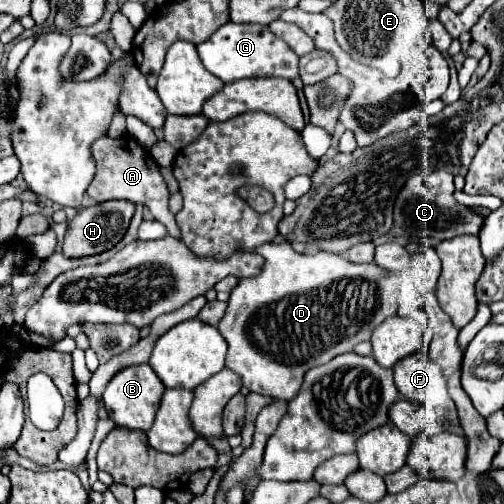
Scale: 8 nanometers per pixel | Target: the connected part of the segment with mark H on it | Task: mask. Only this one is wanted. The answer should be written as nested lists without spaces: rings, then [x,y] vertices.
[[[108,200],[90,208],[82,208],[68,224],[68,230],[62,242],[62,254],[66,258],[84,258],[84,256],[100,254],[114,248],[124,238],[132,214],[134,214],[134,204],[126,200]]]

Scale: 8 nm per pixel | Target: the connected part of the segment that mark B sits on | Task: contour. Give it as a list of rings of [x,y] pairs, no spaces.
[[[134,364],[134,366],[126,366],[118,374],[114,374],[114,378],[108,382],[108,386],[104,390],[102,400],[106,404],[108,416],[118,426],[148,432],[154,422],[154,416],[160,406],[160,398],[162,398],[164,390],[166,388],[164,388],[162,380],[156,376],[156,372],[152,370],[150,364]]]

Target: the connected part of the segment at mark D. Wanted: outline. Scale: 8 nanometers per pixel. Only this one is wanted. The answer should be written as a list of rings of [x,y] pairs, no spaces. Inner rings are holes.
[[[268,242],[268,244],[262,244],[256,248],[258,254],[264,256],[264,266],[262,266],[262,272],[258,276],[252,276],[252,278],[242,278],[238,282],[238,286],[230,292],[230,300],[228,300],[228,310],[224,314],[224,318],[220,320],[218,324],[218,330],[220,334],[224,336],[224,340],[228,342],[228,354],[226,354],[226,368],[238,372],[242,376],[242,382],[244,386],[250,390],[250,392],[258,392],[258,394],[264,394],[264,396],[270,396],[270,398],[276,398],[276,400],[292,400],[298,390],[300,390],[300,384],[302,384],[302,378],[304,374],[314,368],[314,366],[320,366],[320,364],[326,364],[330,362],[332,358],[340,356],[340,354],[346,354],[346,352],[352,352],[354,346],[358,342],[364,342],[370,338],[370,332],[384,322],[384,318],[388,316],[394,316],[398,306],[400,306],[400,280],[396,276],[392,276],[392,272],[386,272],[384,268],[376,266],[376,264],[354,264],[350,260],[346,260],[344,256],[338,256],[338,254],[332,254],[332,252],[318,252],[318,254],[298,254],[292,250],[292,246],[288,242],[282,242],[282,244],[274,244],[274,242]]]

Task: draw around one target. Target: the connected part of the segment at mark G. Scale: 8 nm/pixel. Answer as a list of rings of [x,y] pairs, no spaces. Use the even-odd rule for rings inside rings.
[[[228,22],[196,48],[206,70],[218,76],[222,82],[234,82],[234,80],[256,78],[256,76],[280,76],[290,80],[298,76],[298,56],[290,50],[290,46],[286,46],[286,42],[276,38],[270,32],[270,28],[262,24]]]

